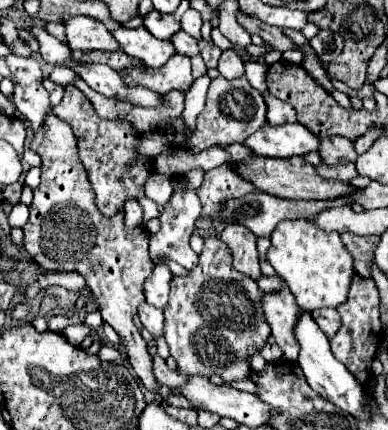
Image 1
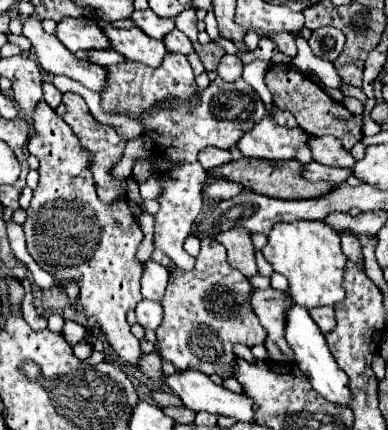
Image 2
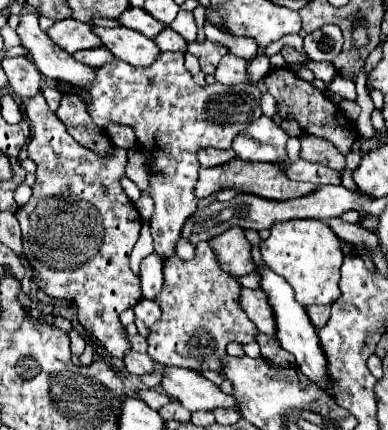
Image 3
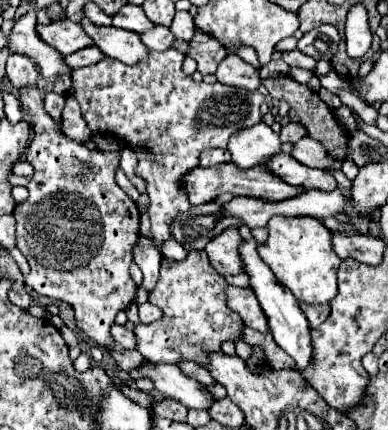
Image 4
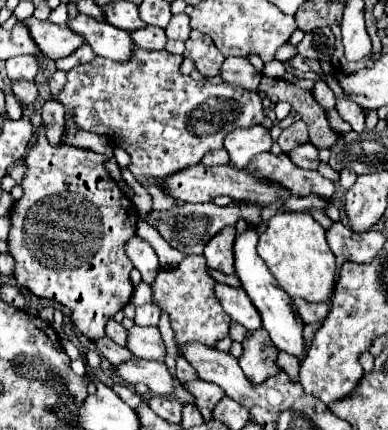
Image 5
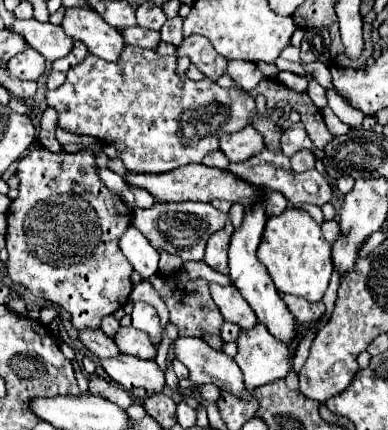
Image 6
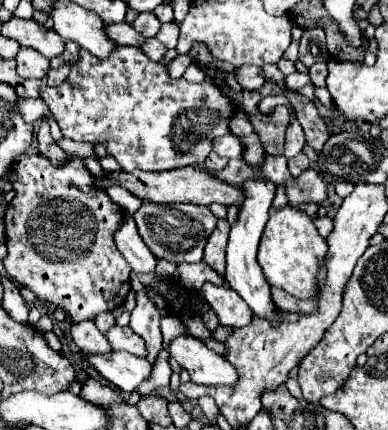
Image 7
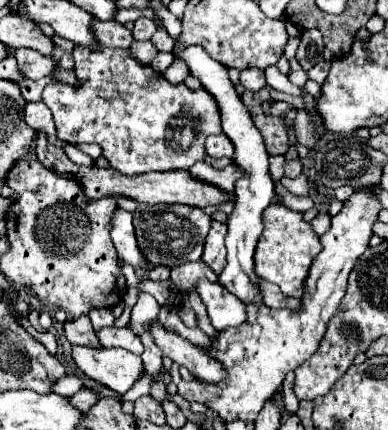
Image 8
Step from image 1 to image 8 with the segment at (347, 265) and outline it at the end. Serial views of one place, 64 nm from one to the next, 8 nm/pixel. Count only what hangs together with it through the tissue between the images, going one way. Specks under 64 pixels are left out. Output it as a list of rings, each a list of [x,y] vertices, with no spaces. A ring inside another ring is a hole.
[[[270,204],[262,212],[262,222],[264,222],[264,232],[260,234],[258,244],[256,244],[256,252],[254,252],[256,274],[260,278],[276,284],[286,296],[300,298],[310,264],[322,248],[320,238],[312,230],[312,226],[302,220],[300,212],[288,210],[282,204]]]

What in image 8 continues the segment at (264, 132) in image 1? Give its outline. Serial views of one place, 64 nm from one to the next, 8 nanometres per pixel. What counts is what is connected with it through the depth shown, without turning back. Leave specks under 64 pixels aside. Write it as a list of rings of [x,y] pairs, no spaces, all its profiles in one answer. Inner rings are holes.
[[[214,134],[214,136],[208,136],[206,140],[206,156],[212,156],[212,158],[232,158],[232,142],[224,136],[224,134]]]

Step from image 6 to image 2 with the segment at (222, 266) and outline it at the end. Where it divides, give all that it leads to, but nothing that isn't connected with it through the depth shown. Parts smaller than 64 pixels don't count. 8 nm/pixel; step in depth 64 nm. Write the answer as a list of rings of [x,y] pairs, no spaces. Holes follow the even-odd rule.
[[[230,228],[214,236],[228,252],[228,264],[242,272],[244,276],[256,276],[256,260],[254,260],[254,246],[250,240],[250,232],[246,228]]]

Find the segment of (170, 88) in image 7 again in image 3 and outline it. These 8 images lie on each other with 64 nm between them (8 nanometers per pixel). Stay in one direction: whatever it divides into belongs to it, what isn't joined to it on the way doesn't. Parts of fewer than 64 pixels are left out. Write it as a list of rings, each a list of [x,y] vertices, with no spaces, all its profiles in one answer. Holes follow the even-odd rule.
[[[162,52],[152,62],[152,66],[130,66],[124,64],[122,60],[112,60],[96,68],[96,78],[92,84],[80,88],[90,92],[90,102],[86,104],[86,110],[98,128],[106,130],[110,122],[134,128],[138,150],[146,156],[146,166],[150,170],[150,198],[154,200],[150,230],[154,238],[154,250],[164,258],[174,256],[174,242],[180,240],[180,228],[184,226],[184,220],[192,212],[196,212],[196,204],[198,204],[198,200],[194,198],[196,176],[200,170],[196,158],[198,150],[208,146],[230,148],[234,136],[262,116],[260,110],[262,92],[256,86],[244,86],[244,84],[224,86],[220,82],[214,82],[212,86],[198,86],[194,84],[192,74],[184,68],[182,52]]]

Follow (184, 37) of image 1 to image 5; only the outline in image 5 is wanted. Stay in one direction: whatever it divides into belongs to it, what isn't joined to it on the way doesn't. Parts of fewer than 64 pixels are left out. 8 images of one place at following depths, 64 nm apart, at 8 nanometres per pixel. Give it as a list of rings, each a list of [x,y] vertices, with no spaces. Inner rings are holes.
[[[146,26],[146,28],[140,28],[140,30],[132,30],[130,36],[132,36],[132,42],[138,48],[146,48],[146,50],[162,50],[166,40],[168,40],[164,36],[164,30],[156,28],[156,26]]]

